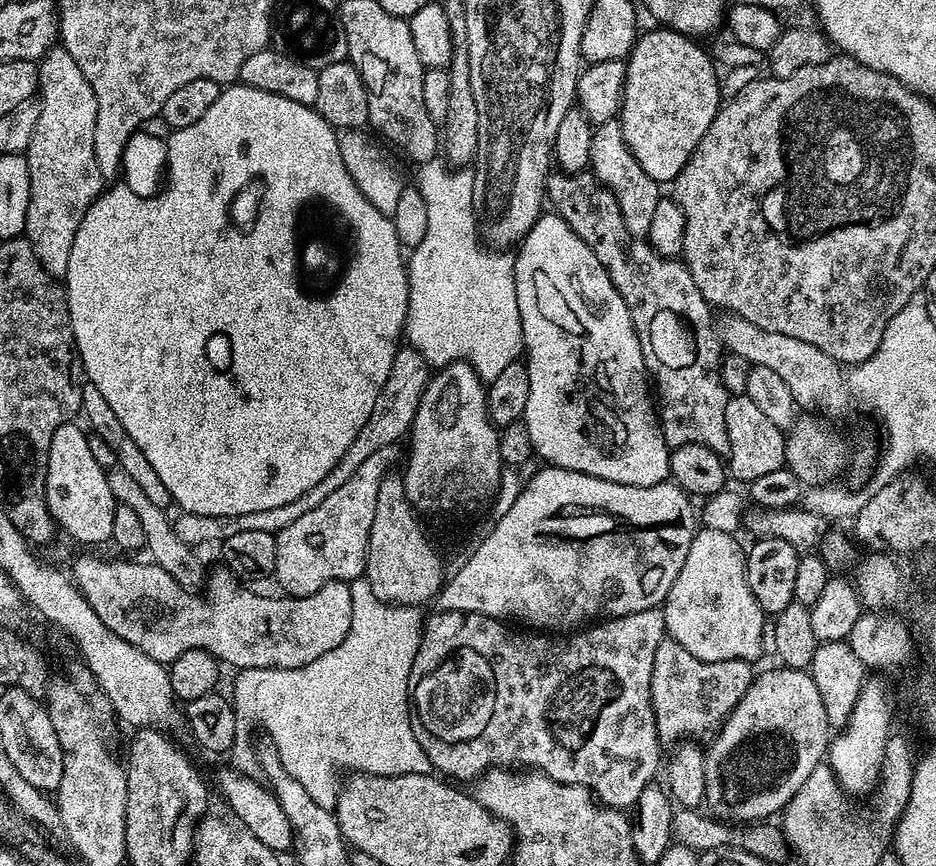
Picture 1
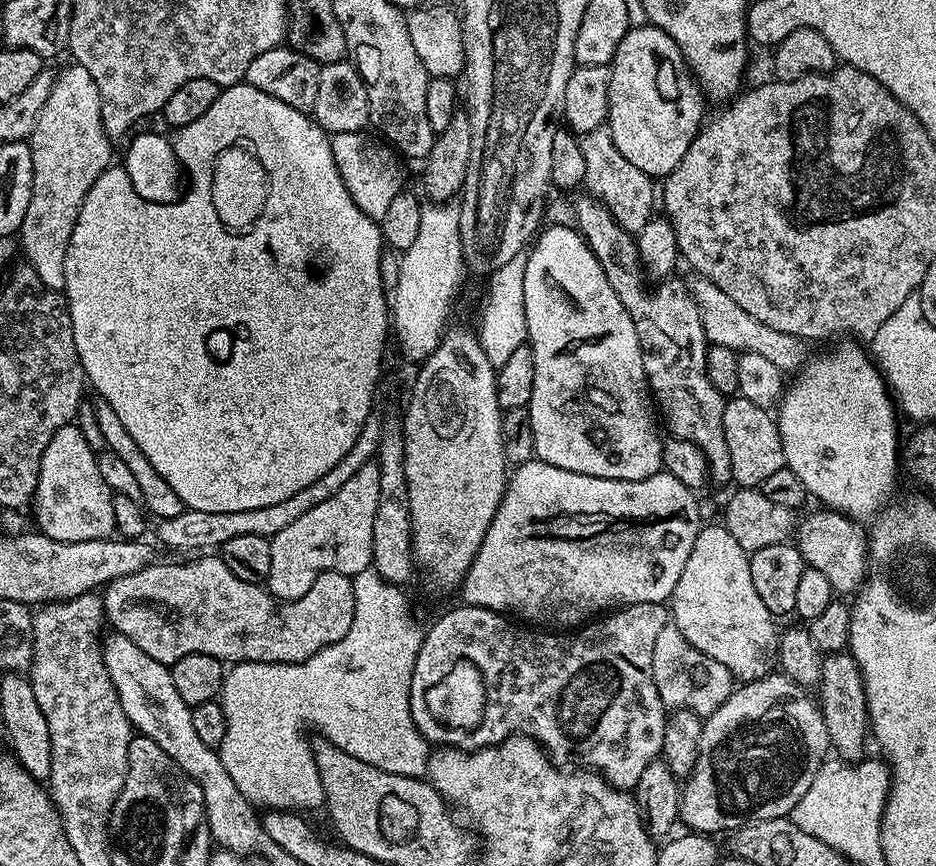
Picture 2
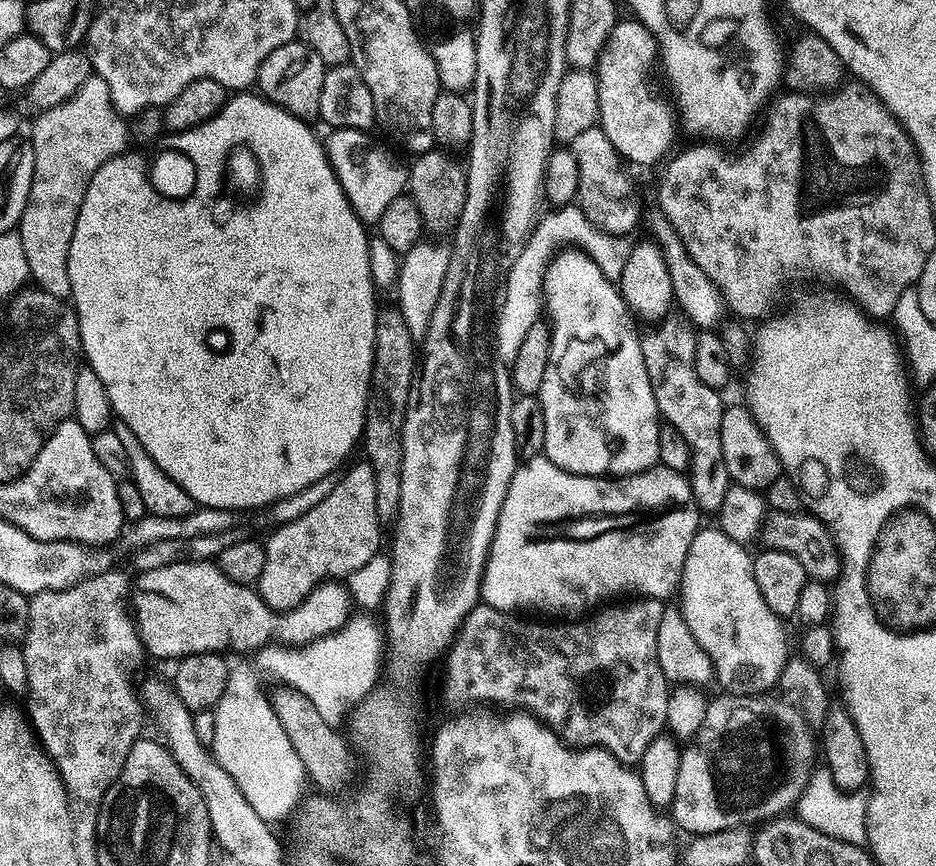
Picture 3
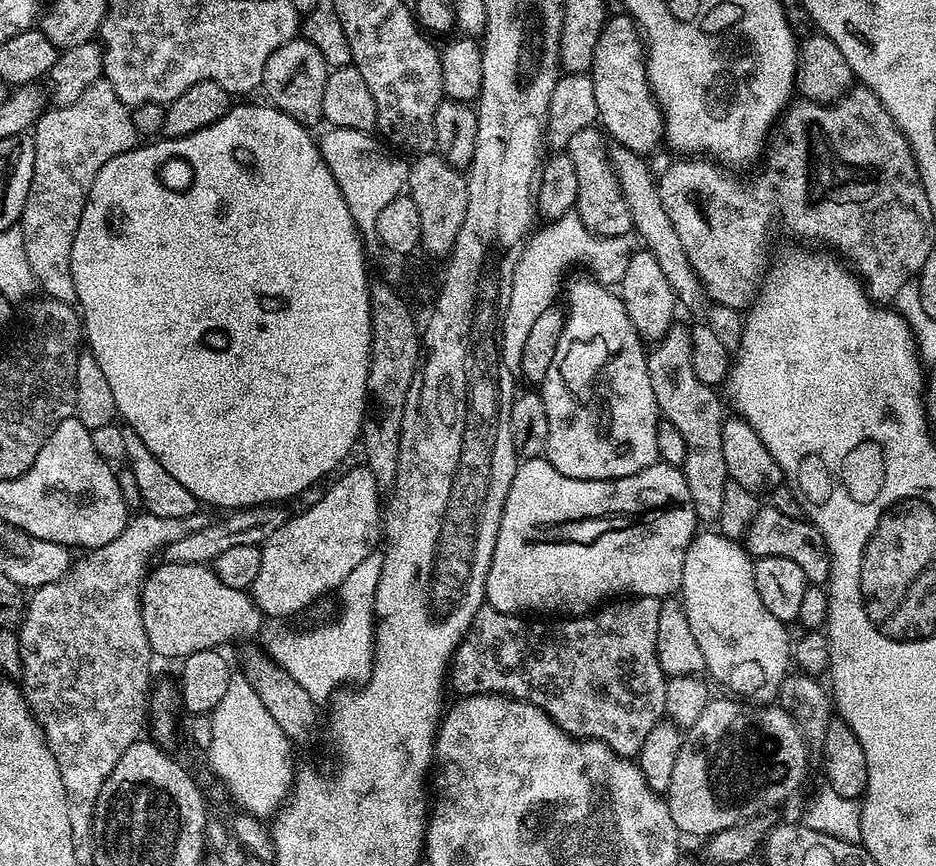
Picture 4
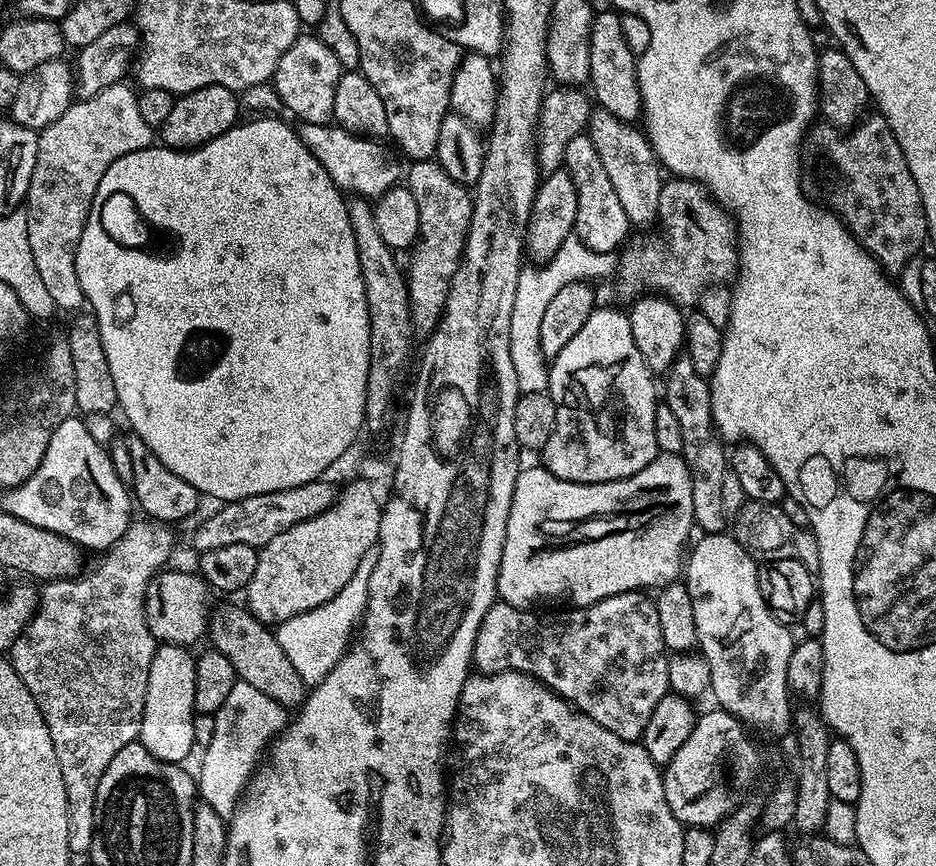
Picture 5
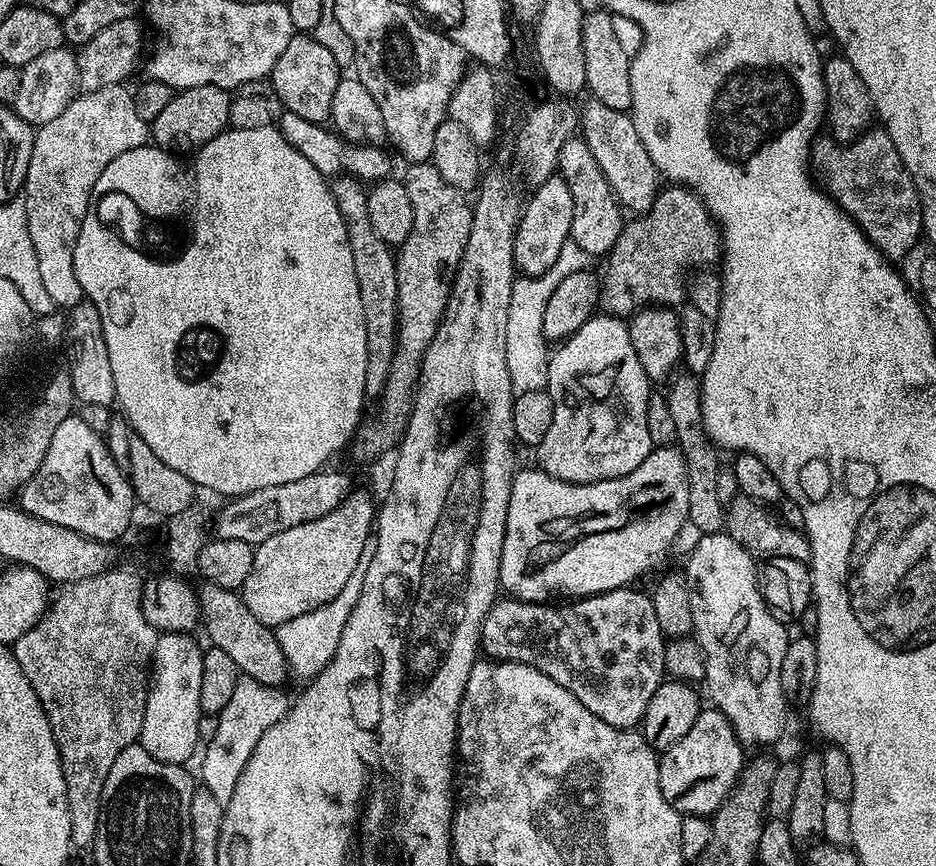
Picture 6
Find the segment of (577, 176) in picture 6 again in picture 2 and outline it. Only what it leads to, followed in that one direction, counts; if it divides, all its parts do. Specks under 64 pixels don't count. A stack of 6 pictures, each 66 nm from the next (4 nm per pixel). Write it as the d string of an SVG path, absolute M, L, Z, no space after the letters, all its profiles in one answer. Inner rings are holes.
M607 126L583 133L579 141L582 146L582 159L586 162L583 187L587 195L602 202L606 210L610 210L618 226L633 234L640 232L642 226L646 226L646 222L652 220L652 203L655 200L657 203L658 200L657 189L656 192L652 189L653 177L647 176L642 170L638 170L638 166L633 166L628 159L622 158L618 146L614 146L614 138Z

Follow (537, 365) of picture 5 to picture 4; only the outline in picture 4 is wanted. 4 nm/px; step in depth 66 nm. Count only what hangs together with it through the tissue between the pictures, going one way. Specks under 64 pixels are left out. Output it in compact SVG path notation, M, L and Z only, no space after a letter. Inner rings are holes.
M575 210L559 216L557 220L545 223L545 228L541 232L533 231L530 239L524 245L524 253L518 258L518 266L514 270L512 279L512 289L510 290L510 302L504 311L504 319L500 325L500 357L504 360L504 365L513 370L519 369L522 362L522 350L526 347L526 337L530 335L530 326L534 326L536 319L542 314L542 310L553 307L556 301L556 283L560 280L560 275L564 272L567 264L572 264L577 260L580 264L592 268L591 275L599 283L605 286L619 285L621 278L626 274L626 266L630 266L632 253L637 251L638 240L632 232L627 232L621 236L599 237L587 228L582 222L582 218Z

